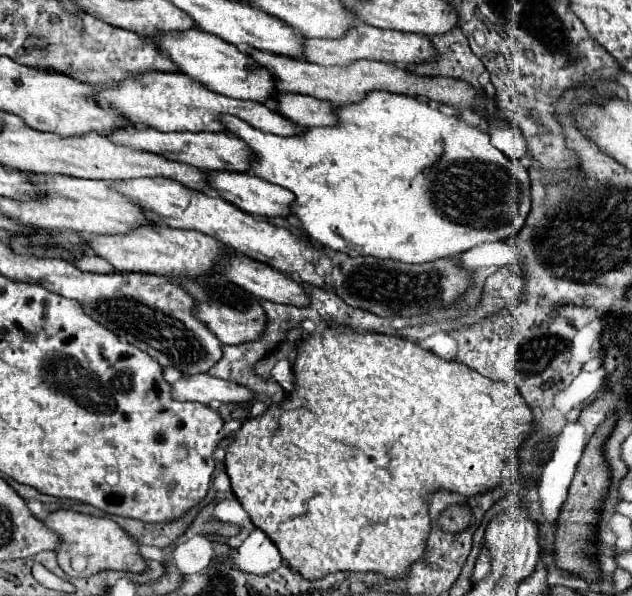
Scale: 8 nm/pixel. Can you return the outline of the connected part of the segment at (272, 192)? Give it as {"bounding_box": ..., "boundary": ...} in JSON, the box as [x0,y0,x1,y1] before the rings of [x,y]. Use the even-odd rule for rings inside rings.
{"bounding_box":[206,171,294,217],"boundary":[[[206,171],[206,173],[208,173],[208,189],[218,191],[222,199],[240,207],[242,211],[250,215],[260,215],[260,217],[288,217],[290,215],[290,203],[294,201],[294,195],[288,189],[268,183],[266,179],[260,179],[250,173],[234,173],[234,171]]]}

